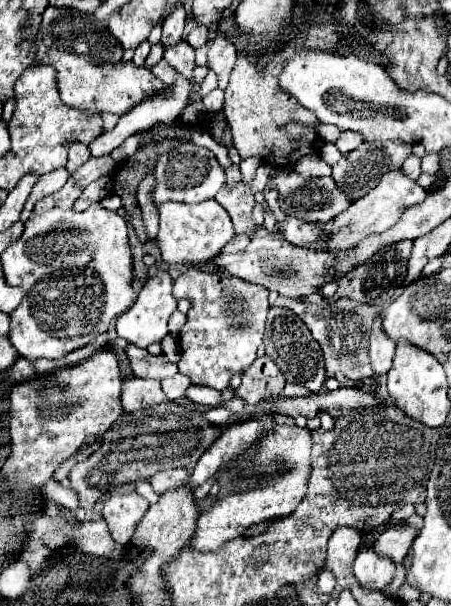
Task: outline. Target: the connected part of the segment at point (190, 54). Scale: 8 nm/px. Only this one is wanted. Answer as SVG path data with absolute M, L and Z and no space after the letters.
M178 42L174 46L164 48L164 60L178 70L184 78L192 78L194 70L194 48L190 48L186 42Z

